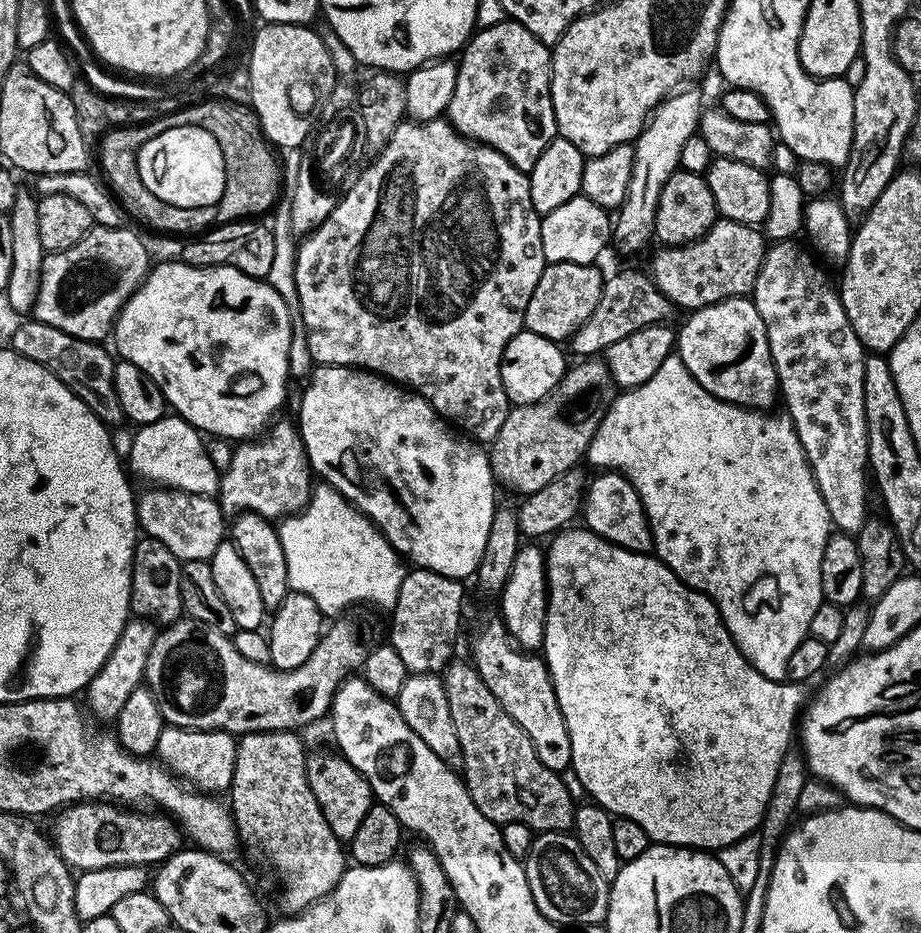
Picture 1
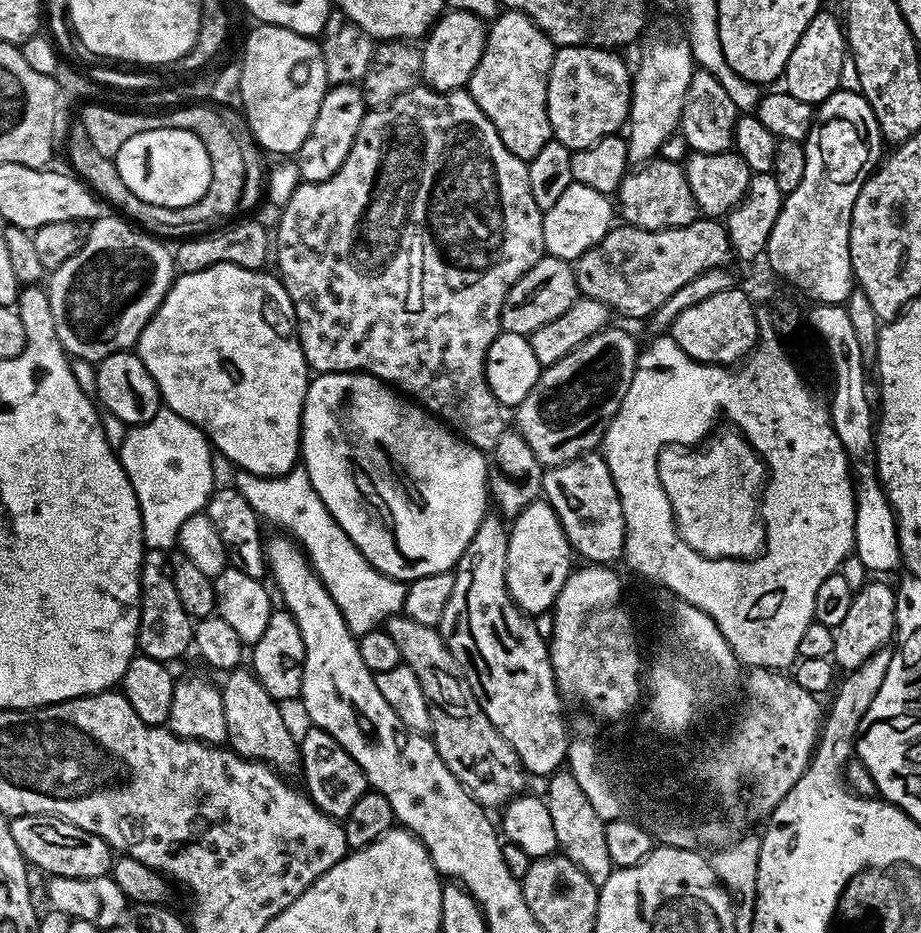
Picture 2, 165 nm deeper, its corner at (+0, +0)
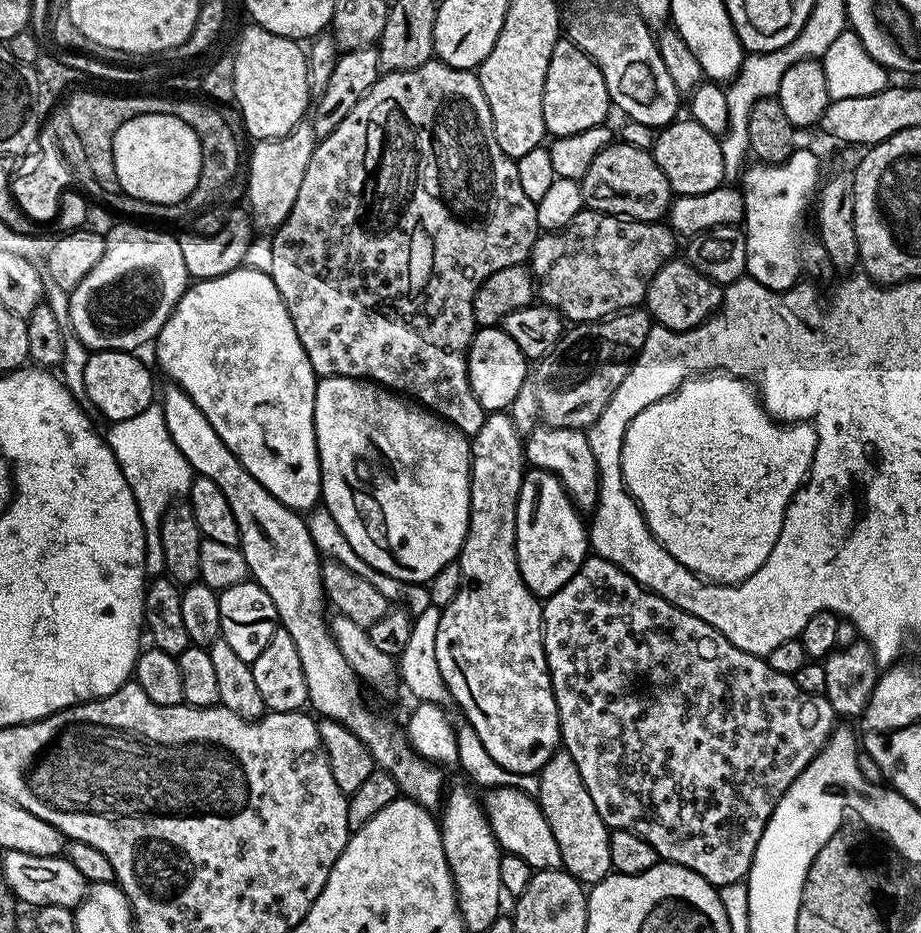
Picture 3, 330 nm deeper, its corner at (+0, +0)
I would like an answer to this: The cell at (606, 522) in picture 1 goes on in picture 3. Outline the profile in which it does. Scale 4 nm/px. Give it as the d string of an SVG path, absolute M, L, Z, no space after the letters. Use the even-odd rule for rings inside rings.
M545 424L537 425L525 437L525 461L532 468L546 469L562 482L566 494L581 513L588 514L596 507L596 495L600 489L598 464L590 451L587 431L579 428L558 428Z

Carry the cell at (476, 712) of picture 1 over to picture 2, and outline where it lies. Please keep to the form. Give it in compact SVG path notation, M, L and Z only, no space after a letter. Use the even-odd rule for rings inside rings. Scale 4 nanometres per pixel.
M397 614L388 617L386 631L398 645L401 661L418 674L422 694L426 694L430 706L430 739L450 774L488 810L499 809L520 796L525 791L524 764L518 754L514 754L514 746L494 730L490 718L486 718L482 706L478 706L478 698L474 698L474 690L470 690L462 666L454 654L450 654L448 643L440 637L439 627L422 626L422 622L414 622L414 618Z

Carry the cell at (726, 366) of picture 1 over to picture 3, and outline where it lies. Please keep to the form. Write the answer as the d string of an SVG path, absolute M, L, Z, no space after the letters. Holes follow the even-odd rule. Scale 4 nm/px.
M684 258L667 260L654 274L648 287L646 311L659 327L669 328L675 332L685 332L697 328L703 320L720 310L724 300L724 288L710 278L706 278Z

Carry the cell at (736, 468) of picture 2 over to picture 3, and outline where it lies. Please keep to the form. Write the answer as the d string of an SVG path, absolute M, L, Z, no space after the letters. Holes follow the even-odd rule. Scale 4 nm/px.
M726 375L725 378L706 378L706 380L694 380L686 384L680 394L676 394L670 400L664 400L657 404L651 403L642 413L636 414L623 435L622 444L622 472L624 485L628 492L636 500L640 512L644 516L648 529L660 545L682 565L691 572L718 584L737 584L750 574L754 574L766 562L770 551L774 548L774 542L778 540L782 530L782 522L785 511L797 489L803 487L811 472L813 456L817 452L817 432L813 426L805 421L794 423L779 422L765 410L760 401L759 393L755 387L743 377Z

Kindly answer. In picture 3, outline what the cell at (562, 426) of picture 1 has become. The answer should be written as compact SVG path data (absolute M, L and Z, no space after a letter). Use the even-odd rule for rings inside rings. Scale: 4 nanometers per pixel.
M643 307L627 309L623 314L617 314L603 320L580 322L569 327L558 343L535 365L530 382L534 392L538 394L538 410L541 421L545 425L558 428L579 428L586 430L606 410L606 402L622 386L622 378L636 363L636 355L642 350L654 321Z

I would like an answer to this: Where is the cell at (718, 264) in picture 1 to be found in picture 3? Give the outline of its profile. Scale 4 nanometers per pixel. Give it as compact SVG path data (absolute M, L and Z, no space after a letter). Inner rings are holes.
M583 210L564 228L537 235L530 257L530 275L539 299L558 310L565 321L603 320L645 303L654 274L677 255L675 239L672 229L664 222L629 220Z

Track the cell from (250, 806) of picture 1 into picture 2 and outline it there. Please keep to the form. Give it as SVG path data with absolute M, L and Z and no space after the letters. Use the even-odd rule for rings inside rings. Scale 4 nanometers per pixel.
M237 666L223 677L224 684L219 685L222 694L222 706L226 710L226 741L231 751L238 753L245 760L258 760L268 767L276 769L277 773L289 774L300 768L300 746L297 737L292 737L288 724L284 721L284 712L281 705L258 682L258 678L247 667Z

